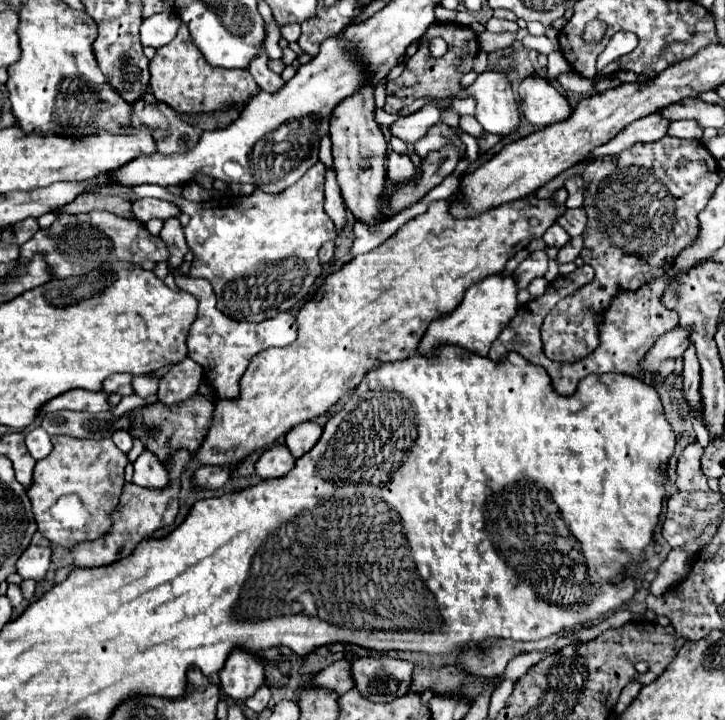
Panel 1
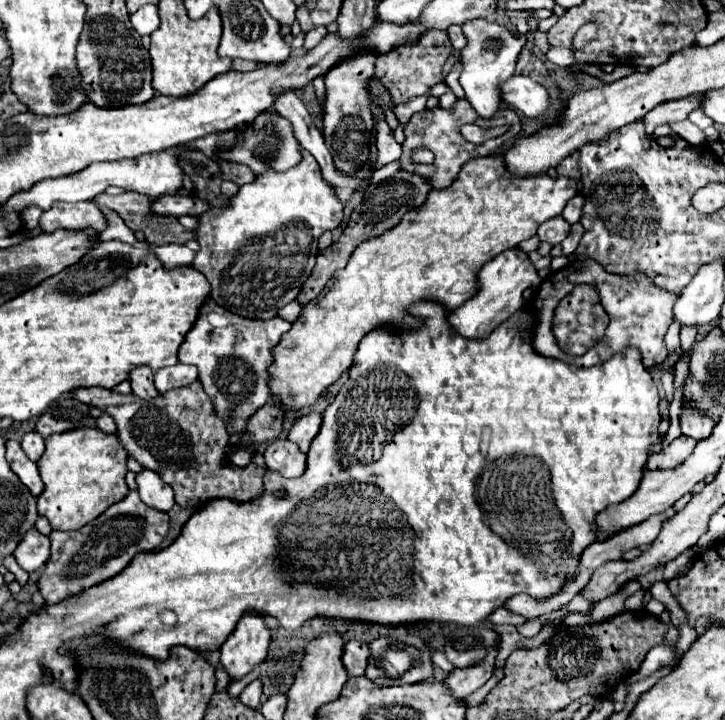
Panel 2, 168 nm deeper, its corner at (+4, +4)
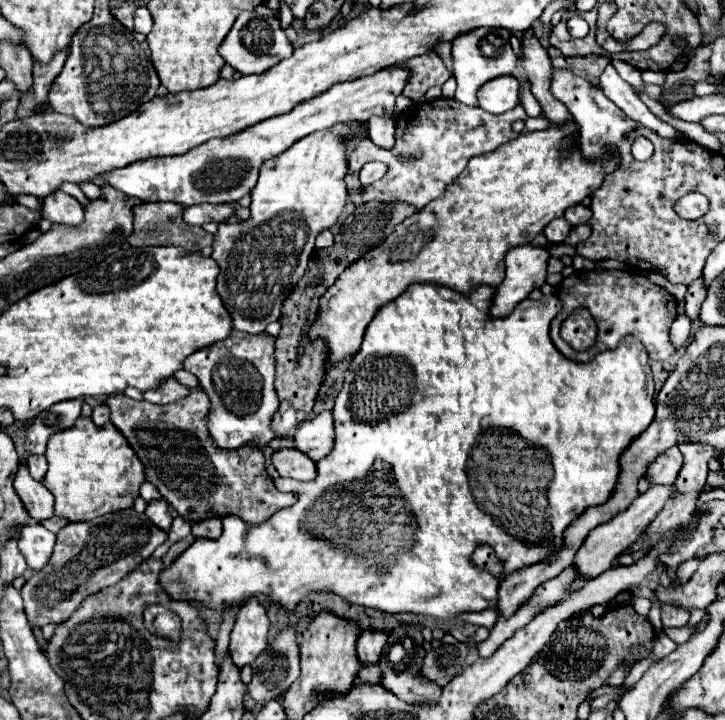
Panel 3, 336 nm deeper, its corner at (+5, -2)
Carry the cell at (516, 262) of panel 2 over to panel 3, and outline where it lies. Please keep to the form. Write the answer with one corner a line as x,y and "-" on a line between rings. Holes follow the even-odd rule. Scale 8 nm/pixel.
520,245
508,251
504,257
504,281
494,291
488,315
494,319
510,315
532,289
542,287
546,281
546,261
548,253
542,247

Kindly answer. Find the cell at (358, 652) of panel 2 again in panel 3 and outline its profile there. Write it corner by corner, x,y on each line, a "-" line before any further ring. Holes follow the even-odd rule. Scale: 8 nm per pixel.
370,629
362,631
358,637
358,643
356,643
360,665
362,663
378,663
378,659
382,657
386,639
388,639
386,631
370,631

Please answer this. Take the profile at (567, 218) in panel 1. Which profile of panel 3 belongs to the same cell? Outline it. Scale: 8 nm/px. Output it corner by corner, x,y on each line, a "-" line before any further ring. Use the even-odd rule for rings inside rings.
574,205
574,207
570,207
566,213
564,213
564,217
572,223
572,225
578,225
578,223
586,223
590,217
592,217
592,211
590,211
590,207
586,207
586,205

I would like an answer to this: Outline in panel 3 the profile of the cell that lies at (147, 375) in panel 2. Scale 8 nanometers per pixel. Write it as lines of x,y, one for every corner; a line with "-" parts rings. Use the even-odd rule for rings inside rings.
164,379
164,383
160,383
160,387
156,391
146,391
144,399
150,403
158,403
158,405
166,405
172,403
180,397
184,397
188,393
186,387
182,387
178,381
174,379

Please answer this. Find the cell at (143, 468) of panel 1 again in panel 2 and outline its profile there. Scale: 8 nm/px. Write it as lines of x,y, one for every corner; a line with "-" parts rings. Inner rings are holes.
153,471
139,473
137,485
139,485
141,501
147,503
149,507
167,513
175,505
173,489
169,489
169,485
165,485
165,481
161,481
161,477
157,477
157,473
153,473

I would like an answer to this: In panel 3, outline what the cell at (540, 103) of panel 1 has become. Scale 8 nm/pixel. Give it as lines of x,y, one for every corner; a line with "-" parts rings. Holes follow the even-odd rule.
512,75
496,77
478,91
478,103
490,113
504,113
518,105
518,81

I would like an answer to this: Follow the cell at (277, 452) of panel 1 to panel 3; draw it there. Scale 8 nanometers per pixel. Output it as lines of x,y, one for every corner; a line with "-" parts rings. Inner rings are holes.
278,449
272,453
270,463
280,477
290,477
296,481
312,481
316,477
314,461
298,449

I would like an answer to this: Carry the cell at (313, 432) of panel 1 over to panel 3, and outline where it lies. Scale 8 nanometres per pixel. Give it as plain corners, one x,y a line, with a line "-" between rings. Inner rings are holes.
322,411
314,419
306,419
304,423
300,423
294,435
294,445
314,461
326,457
334,445
332,413

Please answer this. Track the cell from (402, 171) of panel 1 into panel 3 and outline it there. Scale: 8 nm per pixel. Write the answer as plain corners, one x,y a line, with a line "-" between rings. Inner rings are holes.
372,117
366,123
366,127
368,127
368,137
372,139
372,143
376,143
378,147
384,147
384,149
394,147
396,125
394,125
392,117

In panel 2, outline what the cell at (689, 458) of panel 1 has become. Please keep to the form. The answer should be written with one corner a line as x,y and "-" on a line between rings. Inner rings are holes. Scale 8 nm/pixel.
681,435
675,441
671,441
663,451
649,455
647,465
649,469
671,469
673,465
679,465
681,461
685,461
693,453
695,445
697,441

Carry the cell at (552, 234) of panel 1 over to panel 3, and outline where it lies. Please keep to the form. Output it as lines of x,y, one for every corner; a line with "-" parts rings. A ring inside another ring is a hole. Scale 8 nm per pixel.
560,217
560,219
554,219
546,225
544,235
546,235
548,243
562,243
568,237
568,231
570,231
570,223

